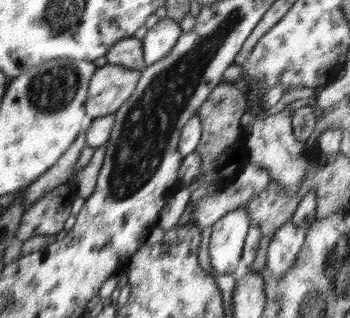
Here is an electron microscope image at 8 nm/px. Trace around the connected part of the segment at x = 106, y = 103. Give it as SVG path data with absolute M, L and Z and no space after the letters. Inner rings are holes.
M106 64L90 79L85 102L88 120L114 114L135 91L142 70Z

